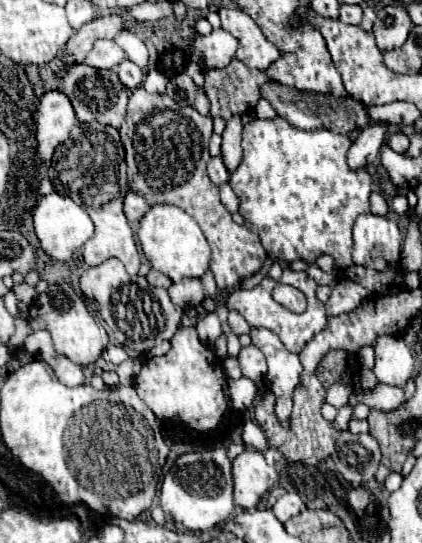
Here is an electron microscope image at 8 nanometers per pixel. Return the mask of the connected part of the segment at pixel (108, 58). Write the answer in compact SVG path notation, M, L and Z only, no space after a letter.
M98 40L94 44L94 48L88 52L84 64L90 66L90 68L106 70L106 68L114 68L122 60L124 60L124 50L116 42L112 42L112 40Z

